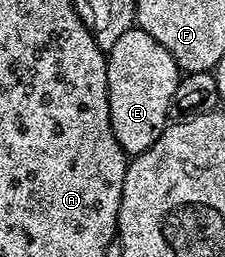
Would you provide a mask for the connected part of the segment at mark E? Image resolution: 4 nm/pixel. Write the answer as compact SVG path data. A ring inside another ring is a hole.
M129 28L113 49L107 53L107 94L109 95L109 117L111 130L119 146L130 157L155 146L159 134L170 123L169 112L173 108L175 86L179 69L175 58L141 28Z

